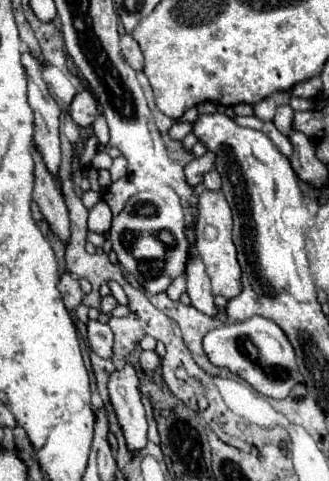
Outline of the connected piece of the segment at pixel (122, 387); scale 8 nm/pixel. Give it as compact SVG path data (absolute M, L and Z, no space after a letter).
M126 364L122 370L116 370L108 382L110 400L130 450L140 450L146 446L148 424L144 416L144 406L140 402L138 384L140 382L132 364Z

